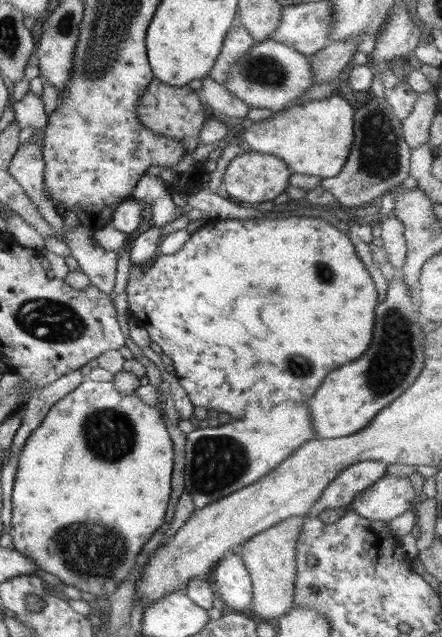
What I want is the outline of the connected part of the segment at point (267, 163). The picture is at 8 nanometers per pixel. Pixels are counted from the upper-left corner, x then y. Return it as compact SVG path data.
M251 151L236 156L226 166L222 181L232 200L250 205L254 202L273 201L290 184L290 168L278 156Z

